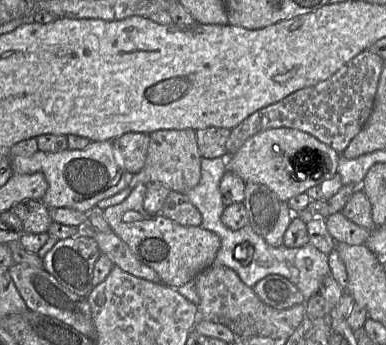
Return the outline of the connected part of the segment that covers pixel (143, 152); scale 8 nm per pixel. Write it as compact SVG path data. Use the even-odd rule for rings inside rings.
M129 132L112 141L118 165L131 174L138 173L144 166L149 146L149 135Z

